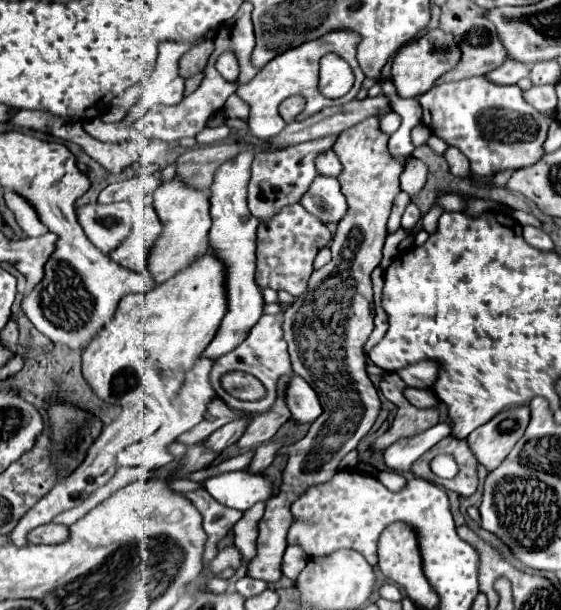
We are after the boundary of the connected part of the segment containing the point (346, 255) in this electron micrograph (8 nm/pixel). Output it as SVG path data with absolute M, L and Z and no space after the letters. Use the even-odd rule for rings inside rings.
M378 115L366 117L366 121L360 121L338 137L334 153L344 167L338 181L350 209L338 223L338 231L330 243L332 261L312 273L306 293L302 293L302 297L298 297L282 315L292 369L318 393L324 413L310 425L304 439L288 447L288 465L284 469L282 485L266 503L266 513L260 521L258 553L250 563L248 573L264 583L276 583L282 577L280 565L288 547L286 535L294 522L290 505L308 487L326 483L336 475L342 457L356 449L358 441L372 429L380 411L378 389L366 373L364 343L374 329L370 273L382 259L382 247L388 235L386 221L394 197L400 193L400 175L404 171L404 165L390 155L388 139L390 135L380 131ZM326 459L334 459L334 467L326 465Z

